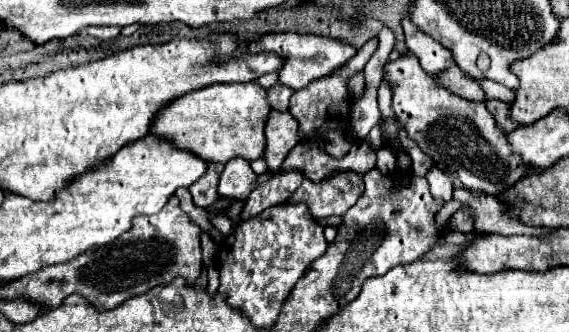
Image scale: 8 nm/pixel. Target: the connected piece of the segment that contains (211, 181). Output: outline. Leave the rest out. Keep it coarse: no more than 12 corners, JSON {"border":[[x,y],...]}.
{"border":[[223,164],[209,170],[189,188],[197,206],[209,208],[217,196]]}

